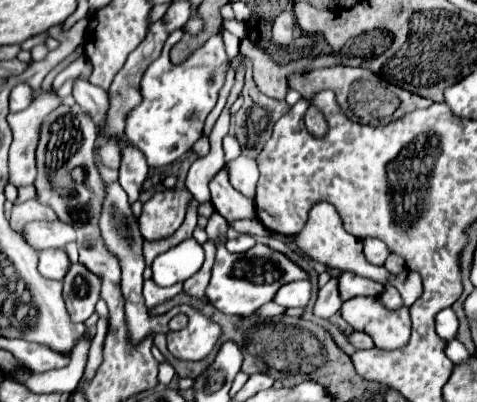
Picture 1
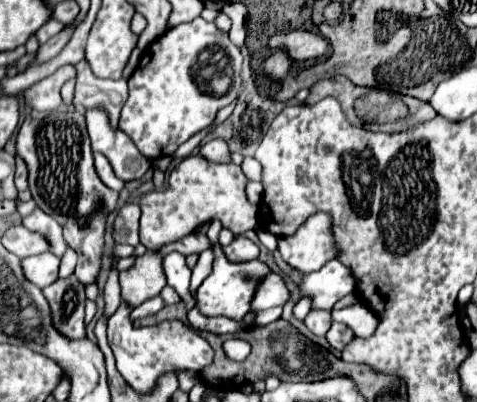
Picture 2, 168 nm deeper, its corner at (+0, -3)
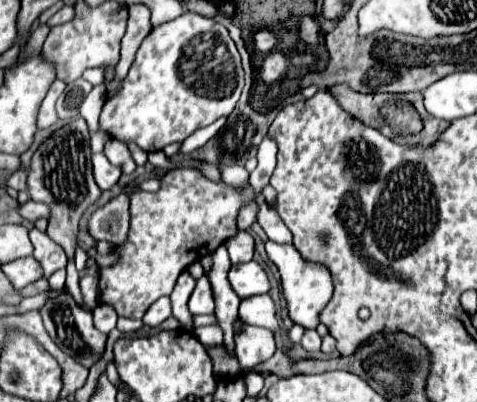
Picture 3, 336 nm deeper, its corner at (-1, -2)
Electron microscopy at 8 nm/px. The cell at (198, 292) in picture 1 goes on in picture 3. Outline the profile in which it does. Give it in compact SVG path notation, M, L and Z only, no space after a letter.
M219 324L197 328L197 330L195 330L195 336L199 338L199 342L201 342L205 348L215 348L215 346L221 346L221 344L223 344L223 330L219 328Z

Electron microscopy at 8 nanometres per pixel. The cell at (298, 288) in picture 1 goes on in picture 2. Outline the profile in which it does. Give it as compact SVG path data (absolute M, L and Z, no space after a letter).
M272 273L260 283L252 309L262 311L262 309L270 309L270 307L284 307L288 301L290 301L290 289L288 289L286 281L278 273Z

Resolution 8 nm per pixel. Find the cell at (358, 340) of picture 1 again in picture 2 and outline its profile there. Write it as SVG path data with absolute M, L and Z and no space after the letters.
M332 323L330 331L326 333L328 343L330 343L334 349L338 349L338 351L342 351L342 349L344 349L344 345L346 345L350 339L354 339L354 337L356 337L356 335L354 335L354 331L352 331L350 327L342 325L342 323Z

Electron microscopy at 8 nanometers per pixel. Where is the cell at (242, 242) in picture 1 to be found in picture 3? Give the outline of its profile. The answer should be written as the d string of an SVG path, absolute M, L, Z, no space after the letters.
M239 230L233 238L229 238L225 242L227 252L229 252L229 260L233 264L241 264L241 262L249 262L253 258L253 236L245 230Z

